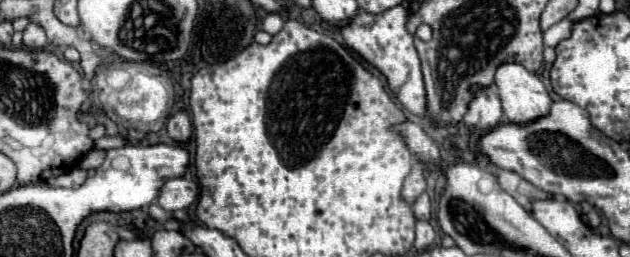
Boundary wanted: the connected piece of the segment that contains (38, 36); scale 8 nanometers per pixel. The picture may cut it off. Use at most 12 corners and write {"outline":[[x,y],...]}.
{"outline":[[28,24],[24,30],[24,46],[44,48],[46,32],[38,24]]}

